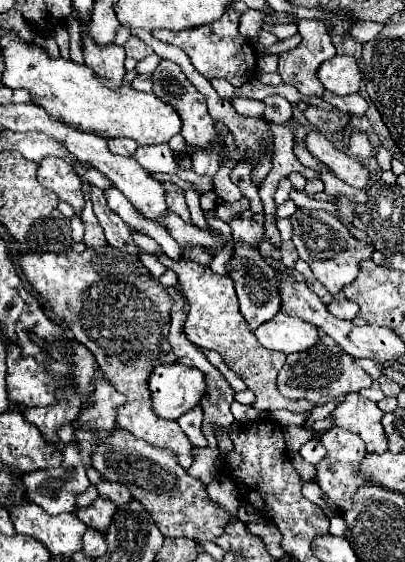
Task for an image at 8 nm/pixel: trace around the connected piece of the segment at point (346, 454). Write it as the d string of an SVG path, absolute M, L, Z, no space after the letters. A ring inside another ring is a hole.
M331 426L329 430L325 430L321 436L319 436L319 442L325 446L327 450L327 456L315 466L317 468L317 474L315 474L315 482L321 486L323 494L335 502L335 506L339 508L341 514L345 514L347 510L351 510L353 506L353 496L355 492L367 484L367 478L359 472L359 466L361 466L361 460L367 456L367 448L365 448L365 442L345 430L345 428L339 428L339 426Z

